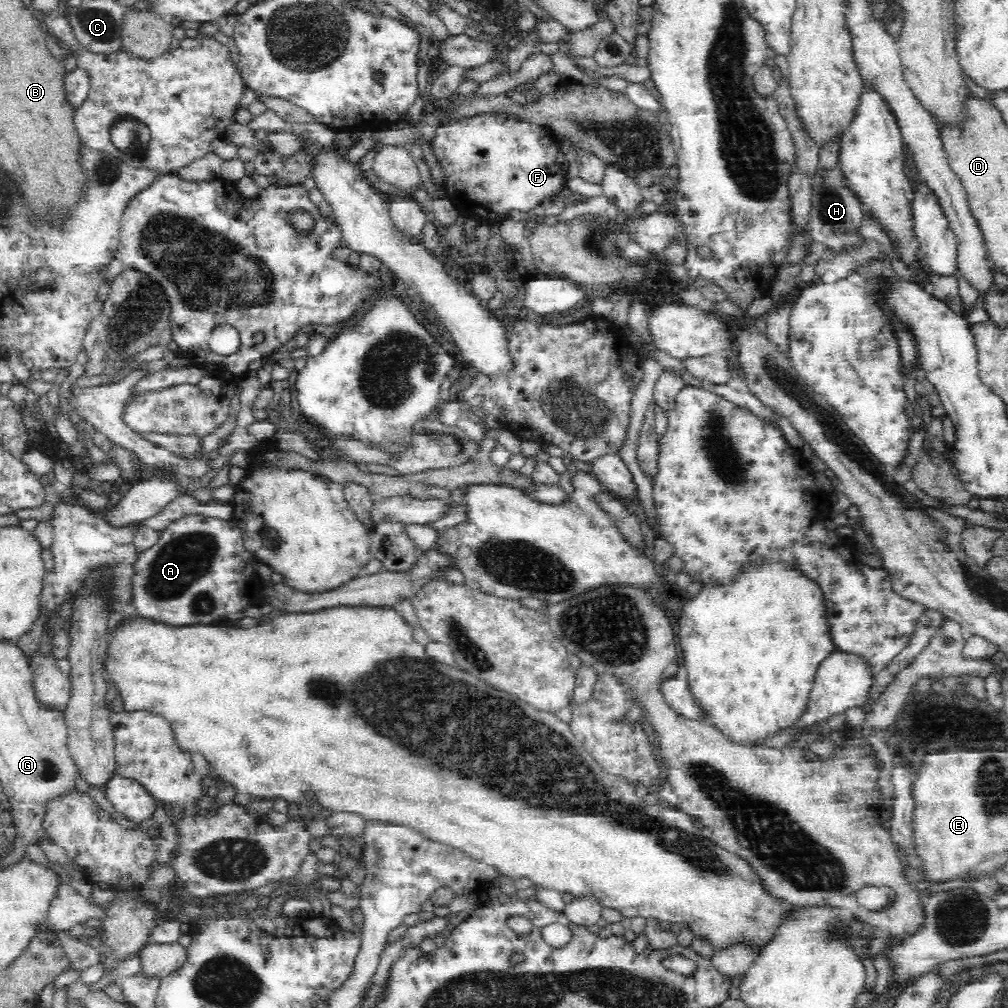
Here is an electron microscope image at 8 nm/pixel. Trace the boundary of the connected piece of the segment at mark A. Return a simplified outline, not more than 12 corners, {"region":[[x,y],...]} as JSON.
{"region":[[187,513],[138,551],[130,601],[174,626],[266,602],[237,520]]}

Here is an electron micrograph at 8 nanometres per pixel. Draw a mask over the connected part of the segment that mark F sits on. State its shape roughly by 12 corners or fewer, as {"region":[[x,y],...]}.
{"region":[[485,114],[430,154],[456,216],[498,224],[567,187],[549,127]]}

